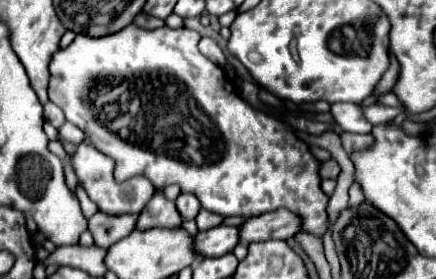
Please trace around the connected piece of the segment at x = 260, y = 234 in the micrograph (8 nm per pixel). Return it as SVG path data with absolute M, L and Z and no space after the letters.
M278 209L278 211L248 219L240 227L240 243L248 245L252 241L292 239L300 231L302 231L302 219L288 209Z

